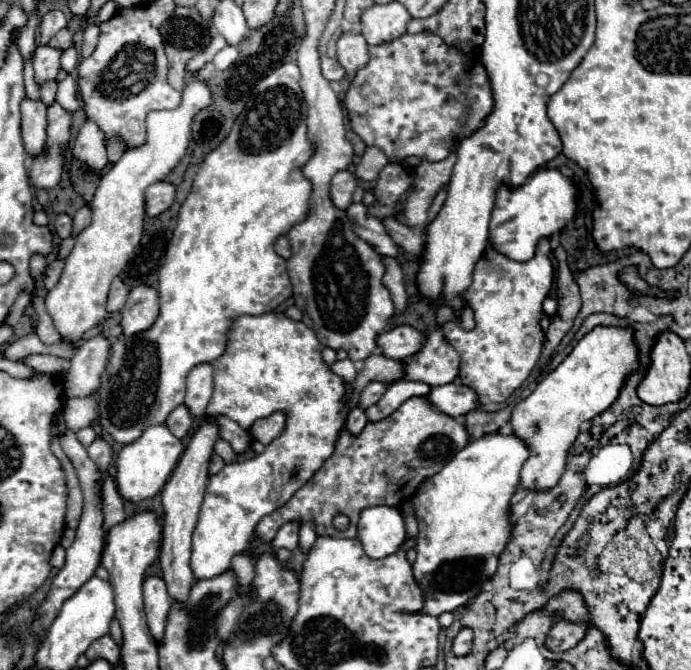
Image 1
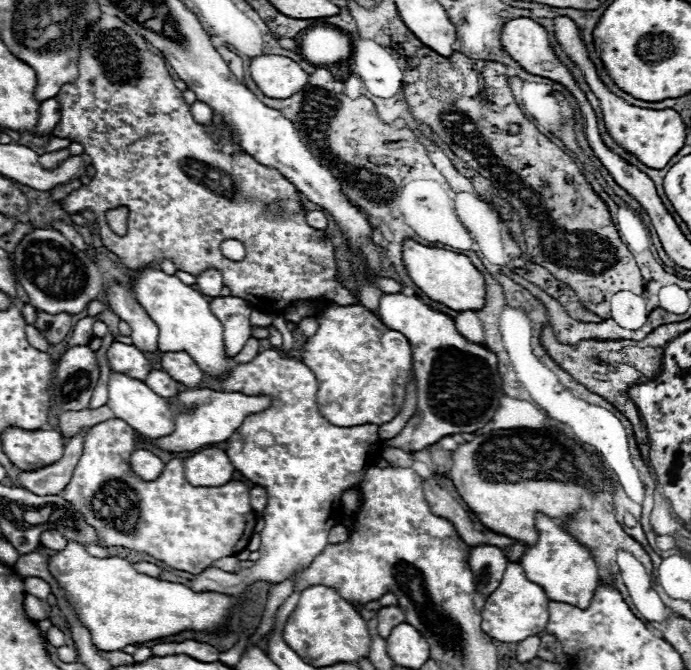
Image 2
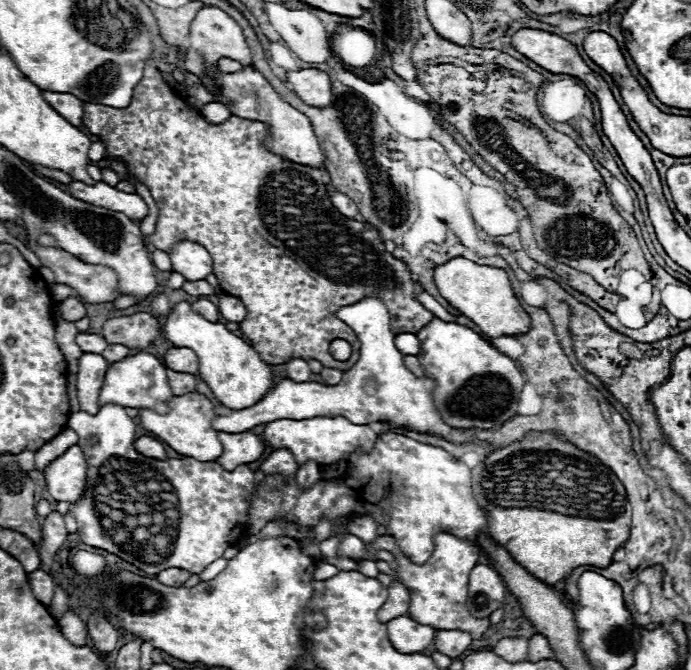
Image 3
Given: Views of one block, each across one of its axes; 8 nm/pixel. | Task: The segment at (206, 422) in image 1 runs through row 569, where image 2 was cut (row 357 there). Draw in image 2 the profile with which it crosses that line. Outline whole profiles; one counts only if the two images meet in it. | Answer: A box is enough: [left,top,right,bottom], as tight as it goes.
[162,352,204,388]

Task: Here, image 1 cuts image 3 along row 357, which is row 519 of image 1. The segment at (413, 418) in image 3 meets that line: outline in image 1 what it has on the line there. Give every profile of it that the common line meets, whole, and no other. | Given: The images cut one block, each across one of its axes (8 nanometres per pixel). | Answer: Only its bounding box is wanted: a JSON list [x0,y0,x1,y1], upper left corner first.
[358,506,406,558]

